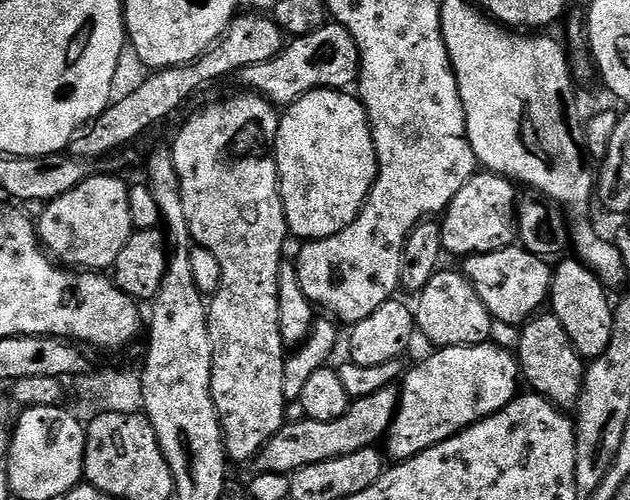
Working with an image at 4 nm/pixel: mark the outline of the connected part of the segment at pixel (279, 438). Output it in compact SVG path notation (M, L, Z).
M391 386L384 390L376 390L376 394L368 394L368 398L353 401L349 410L332 422L304 419L298 424L283 424L280 431L258 453L256 457L257 471L259 473L289 474L304 466L312 466L316 462L328 462L332 458L352 454L361 448L375 447L390 431L394 415L398 413L399 395L399 389Z

